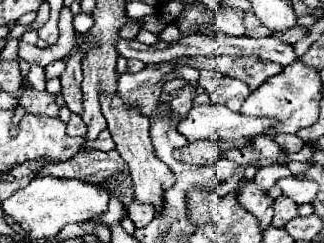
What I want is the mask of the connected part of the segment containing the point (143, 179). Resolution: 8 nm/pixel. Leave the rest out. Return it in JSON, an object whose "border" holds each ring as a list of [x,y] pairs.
{"border":[[[118,93],[114,95],[100,95],[100,105],[102,105],[102,113],[108,121],[108,131],[116,143],[116,151],[120,153],[120,157],[128,163],[130,167],[130,179],[132,179],[132,191],[134,191],[134,201],[138,203],[150,203],[156,207],[156,215],[160,211],[164,211],[164,191],[170,189],[174,185],[174,175],[168,169],[166,163],[162,163],[156,157],[156,149],[152,145],[148,127],[150,121],[144,113],[138,111],[138,107],[130,107],[128,103],[122,101],[122,97]]]}

